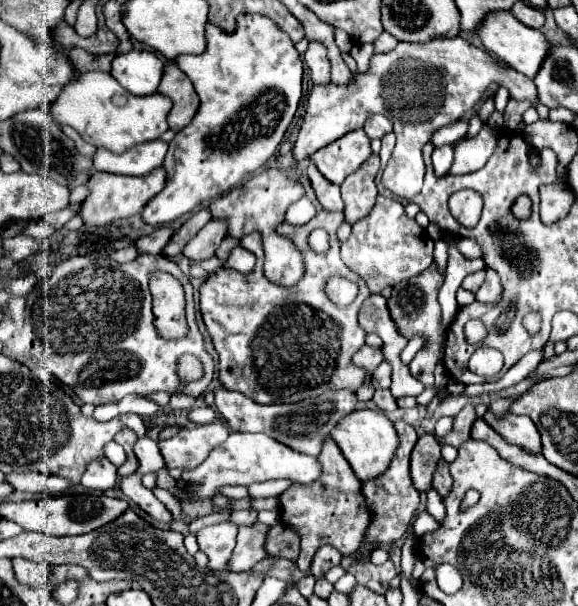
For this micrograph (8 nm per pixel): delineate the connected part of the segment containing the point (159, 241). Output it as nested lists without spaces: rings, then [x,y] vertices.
[[[157,227],[153,233],[137,239],[133,245],[135,245],[135,249],[137,249],[139,255],[143,255],[143,253],[157,255],[157,253],[163,251],[163,247],[165,247],[165,243],[169,241],[171,235],[173,235],[171,227]]]

